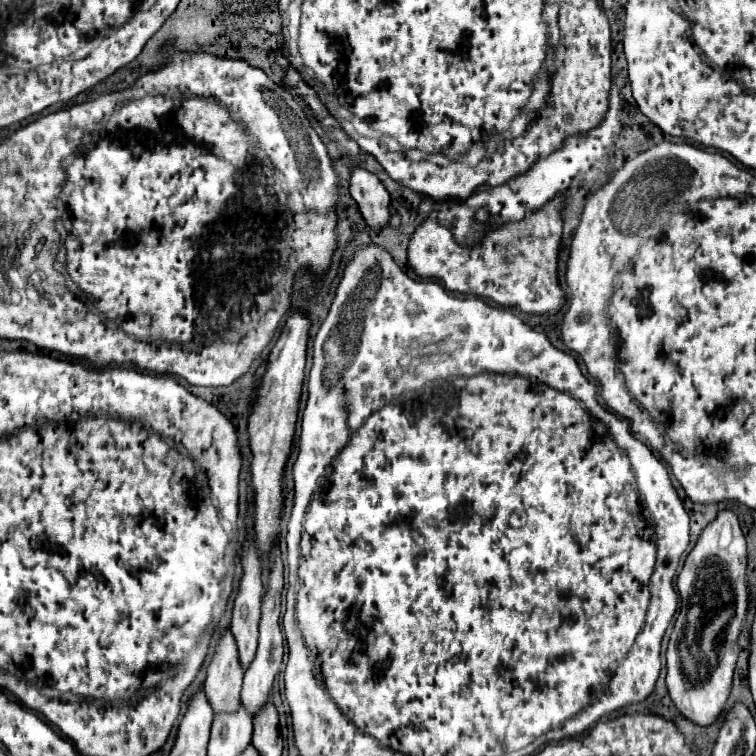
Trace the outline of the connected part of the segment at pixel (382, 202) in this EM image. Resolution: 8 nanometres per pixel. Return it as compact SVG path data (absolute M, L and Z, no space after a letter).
M354 168L350 178L350 194L356 200L358 210L370 228L382 230L384 226L388 226L392 216L392 198L372 172L364 168Z

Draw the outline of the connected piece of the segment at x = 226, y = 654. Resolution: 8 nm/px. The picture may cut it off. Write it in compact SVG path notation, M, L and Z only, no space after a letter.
M224 632L220 638L220 644L216 648L216 654L208 666L208 678L204 682L204 694L208 698L208 704L212 706L214 714L222 712L236 712L240 708L240 688L242 688L242 676L240 664L236 664L236 642L232 640L232 632Z

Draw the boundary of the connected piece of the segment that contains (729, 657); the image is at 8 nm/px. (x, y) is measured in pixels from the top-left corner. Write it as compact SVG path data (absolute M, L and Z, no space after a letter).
M722 510L716 520L704 528L704 532L698 538L698 544L688 554L684 568L678 576L678 592L682 598L678 618L674 622L674 630L670 634L668 652L666 652L666 684L672 702L684 714L688 720L708 726L712 724L720 712L724 710L724 704L728 700L730 688L732 688L732 674L736 668L736 660L740 654L738 636L742 630L742 622L748 608L748 590L746 590L746 540L740 530L740 522L734 512Z

